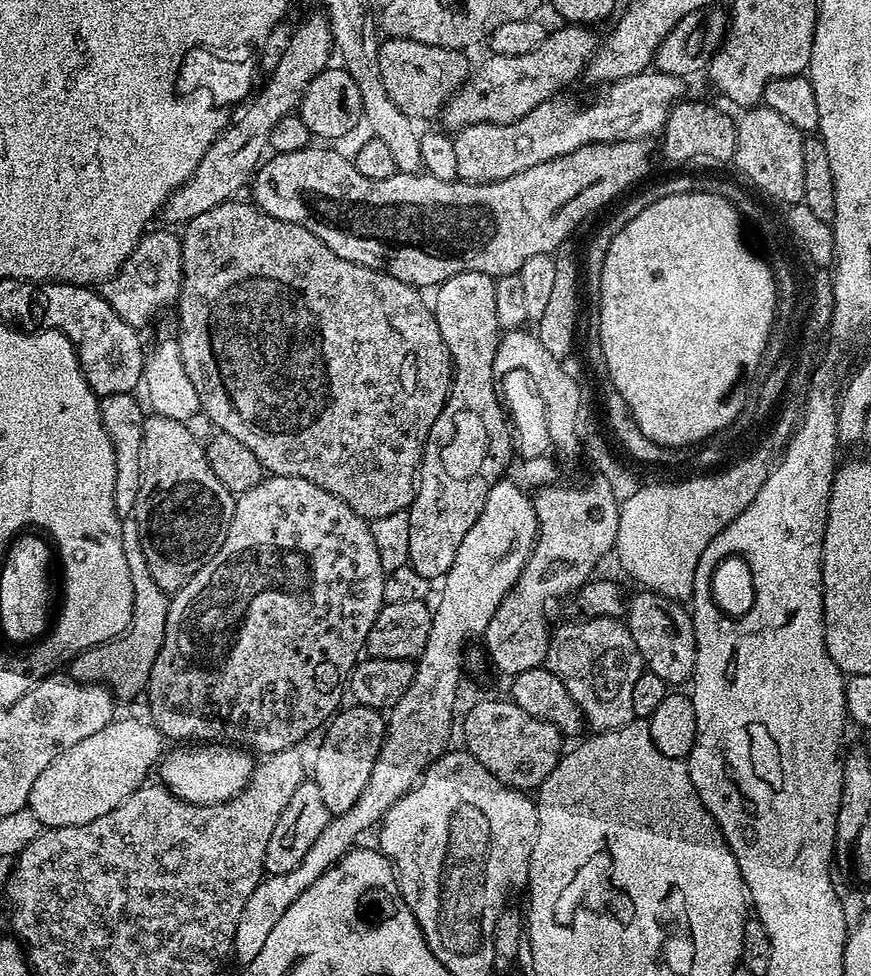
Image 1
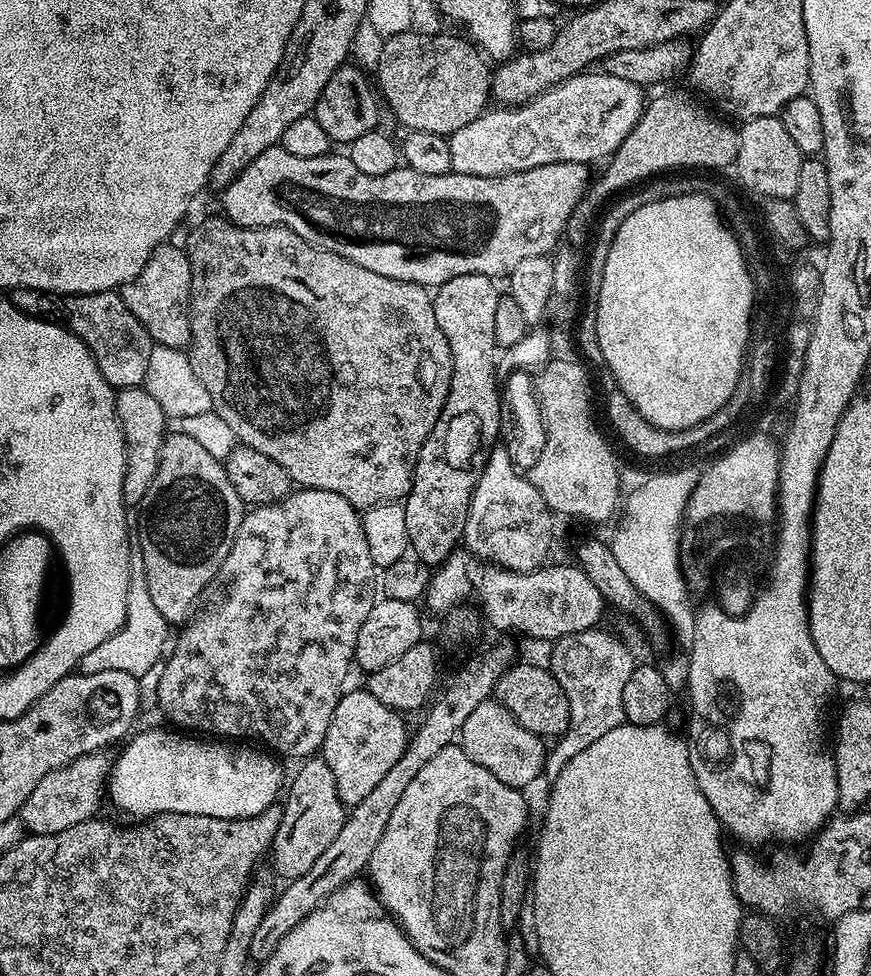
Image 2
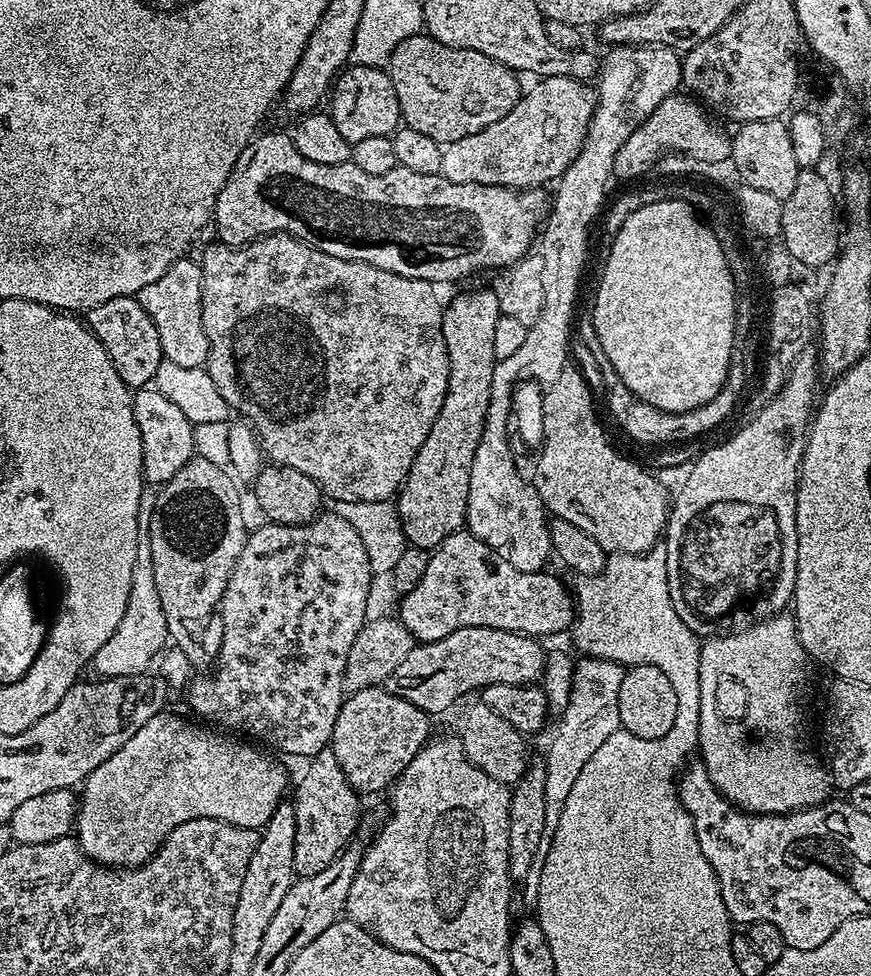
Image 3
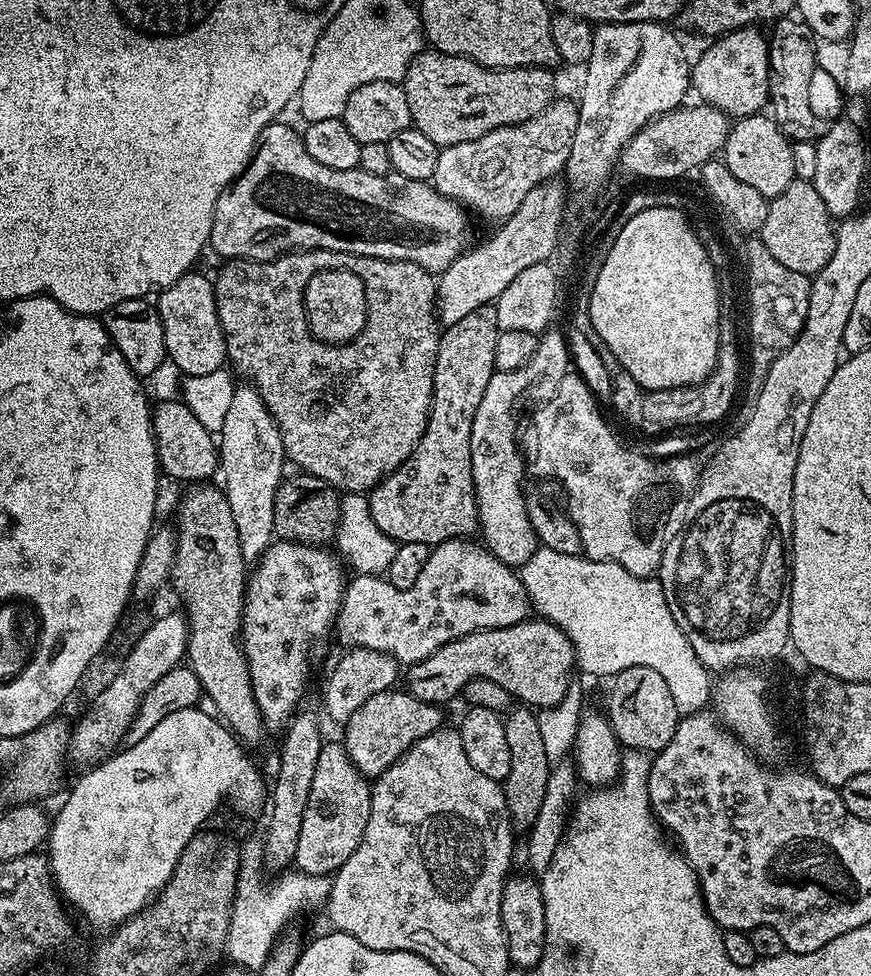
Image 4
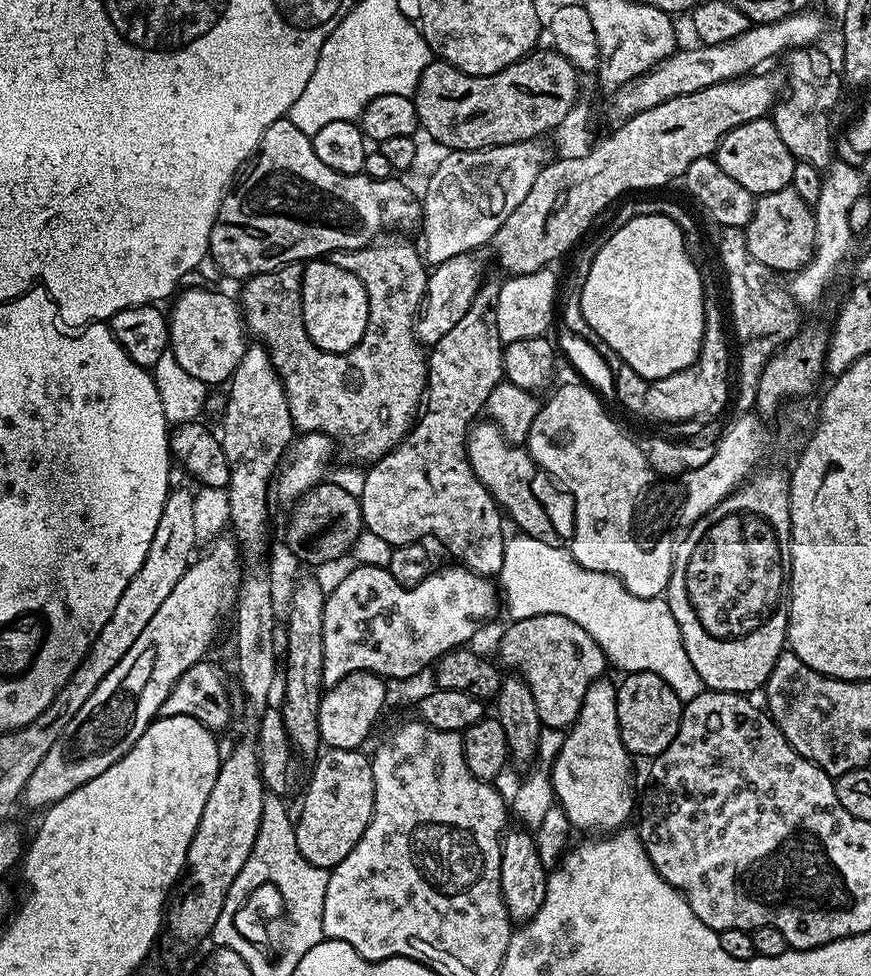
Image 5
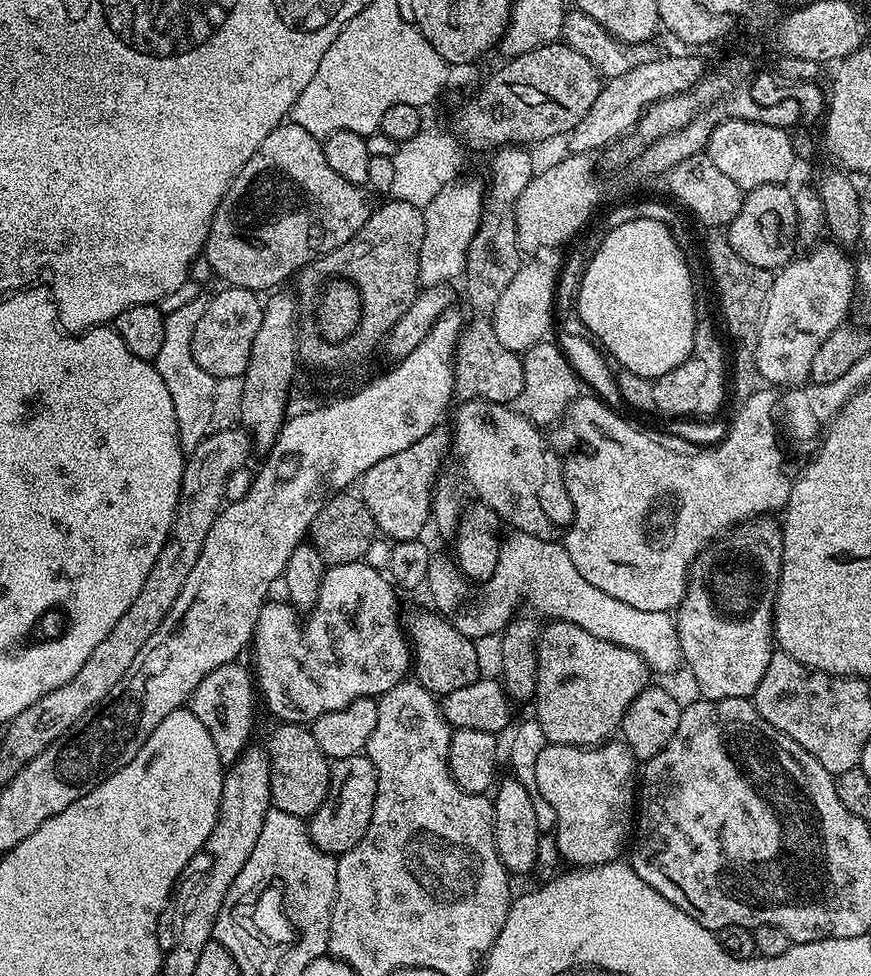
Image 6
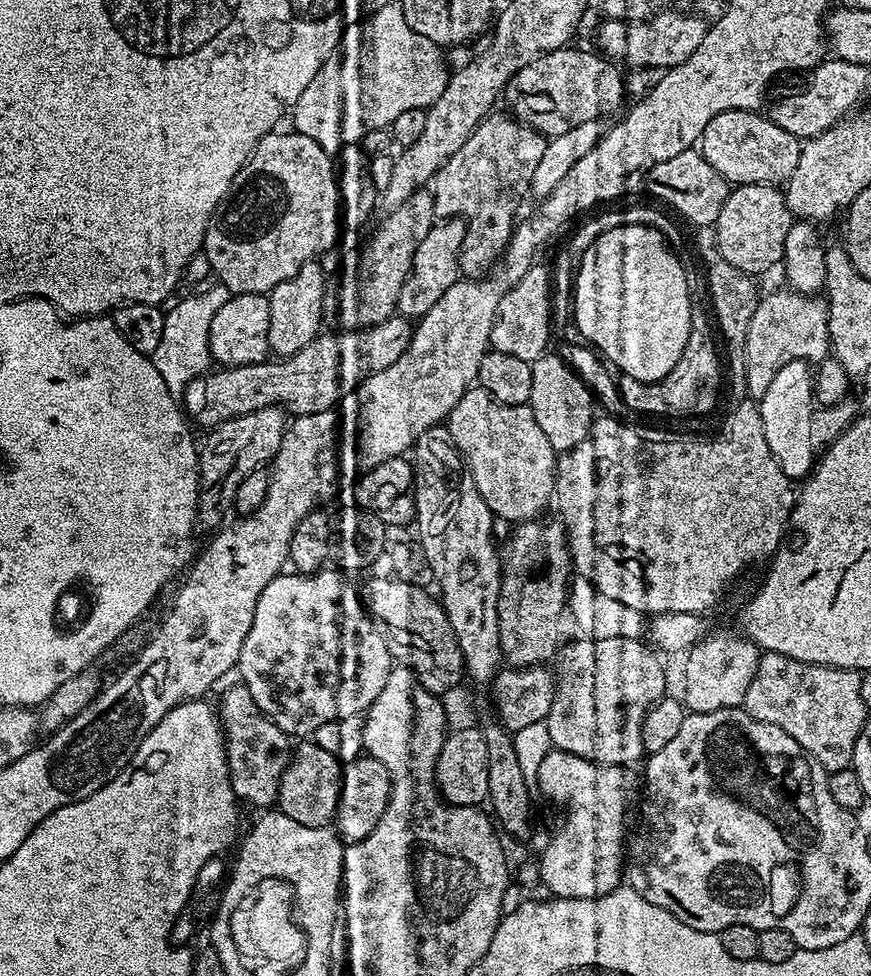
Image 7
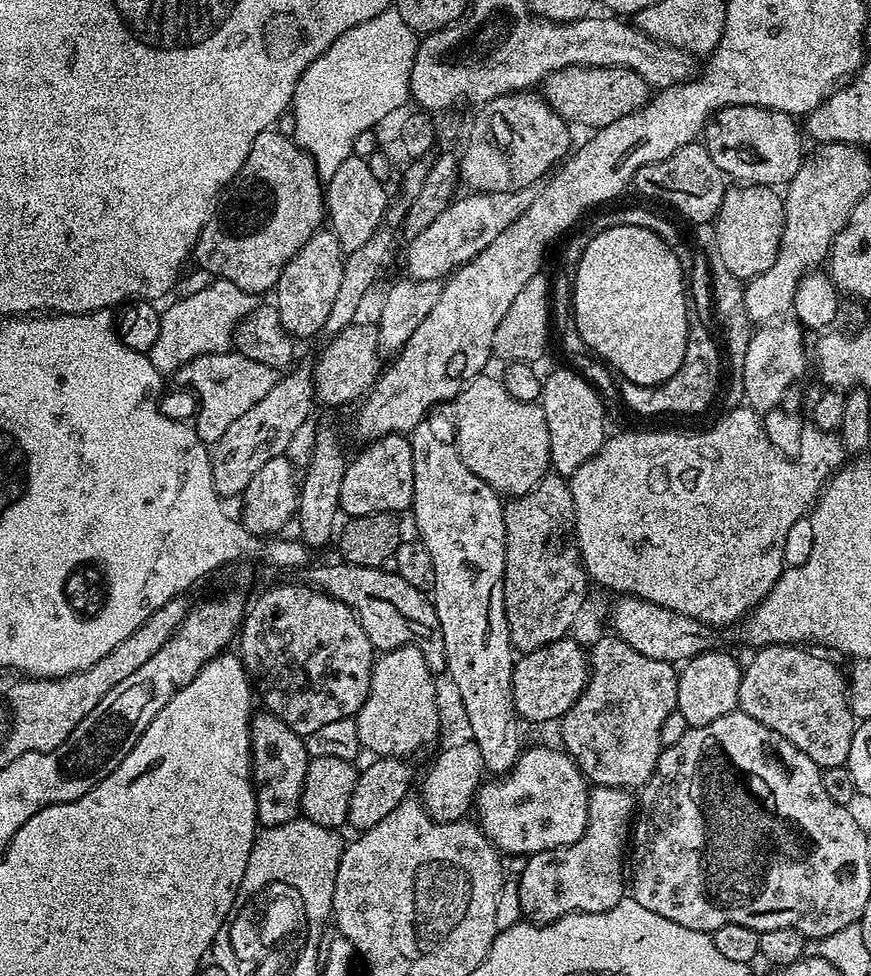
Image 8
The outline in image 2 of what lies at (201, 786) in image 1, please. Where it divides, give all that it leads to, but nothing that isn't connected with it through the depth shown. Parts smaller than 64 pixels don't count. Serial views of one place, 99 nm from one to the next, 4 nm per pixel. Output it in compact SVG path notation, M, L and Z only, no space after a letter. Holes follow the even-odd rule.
M148 728L133 735L119 749L120 757L110 768L107 799L118 811L133 816L133 821L167 812L241 820L262 814L262 810L277 803L276 795L281 795L286 776L284 780L281 761L275 755L256 746L237 746L164 728Z

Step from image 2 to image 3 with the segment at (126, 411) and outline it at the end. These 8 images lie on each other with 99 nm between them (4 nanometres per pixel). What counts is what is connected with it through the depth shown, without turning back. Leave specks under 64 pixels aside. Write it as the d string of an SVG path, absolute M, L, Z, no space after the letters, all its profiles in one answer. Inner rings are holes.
M155 386L135 389L132 393L132 405L134 422L138 422L138 434L142 436L144 479L153 486L170 482L170 478L174 478L174 474L178 474L178 470L182 470L182 466L186 466L186 462L190 462L197 455L193 424Z

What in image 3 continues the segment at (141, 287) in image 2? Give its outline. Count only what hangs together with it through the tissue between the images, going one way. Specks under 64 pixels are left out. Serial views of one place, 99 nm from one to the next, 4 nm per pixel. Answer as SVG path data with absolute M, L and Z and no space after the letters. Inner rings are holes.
M188 259L175 260L158 282L150 282L139 292L138 299L158 330L164 359L178 366L203 368L208 363L208 339L202 326L202 274L199 263Z

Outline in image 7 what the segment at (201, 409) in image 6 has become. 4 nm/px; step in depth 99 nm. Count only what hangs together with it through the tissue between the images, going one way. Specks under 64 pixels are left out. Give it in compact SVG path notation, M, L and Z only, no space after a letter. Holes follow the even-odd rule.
M212 284L208 290L186 296L165 311L161 341L150 357L162 377L162 382L166 383L170 394L177 398L183 397L194 378L205 375L212 362L208 346L210 324L214 314L225 305L230 295L228 288L223 284Z

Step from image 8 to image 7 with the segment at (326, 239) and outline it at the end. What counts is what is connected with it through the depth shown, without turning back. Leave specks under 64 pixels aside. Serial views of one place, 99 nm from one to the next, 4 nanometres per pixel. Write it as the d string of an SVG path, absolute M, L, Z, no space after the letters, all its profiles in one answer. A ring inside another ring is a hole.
M316 260L306 262L294 274L294 278L286 278L286 282L278 282L272 291L267 293L270 306L270 330L268 346L271 355L276 358L293 356L302 346L321 335L320 319L324 316L324 272Z

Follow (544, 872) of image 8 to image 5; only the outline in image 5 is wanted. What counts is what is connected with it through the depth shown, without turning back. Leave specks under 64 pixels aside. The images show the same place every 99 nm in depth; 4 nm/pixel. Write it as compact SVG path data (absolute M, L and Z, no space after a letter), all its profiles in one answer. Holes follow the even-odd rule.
M609 678L596 679L587 690L582 710L549 769L555 799L573 829L592 830L594 834L610 834L621 829L636 806L632 780L634 760L618 730L618 686Z

